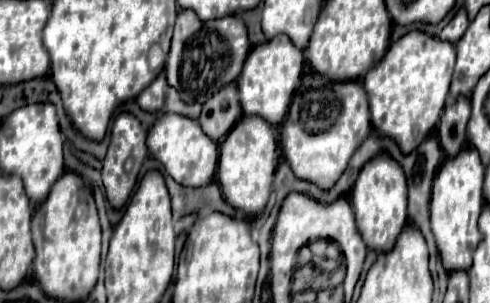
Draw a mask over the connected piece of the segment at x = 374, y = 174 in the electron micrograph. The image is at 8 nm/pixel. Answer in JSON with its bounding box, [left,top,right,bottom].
[350,154,406,252]

